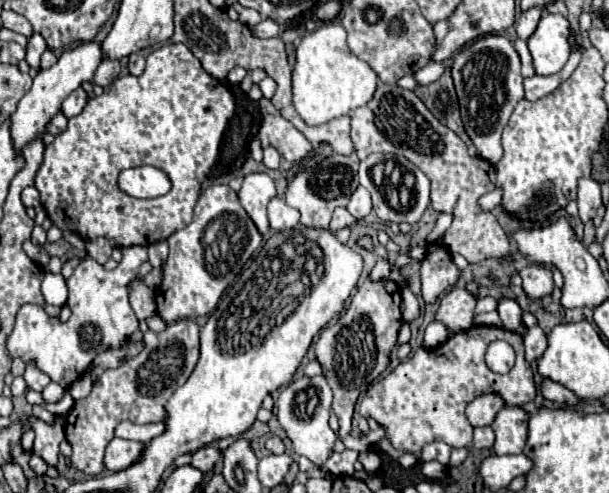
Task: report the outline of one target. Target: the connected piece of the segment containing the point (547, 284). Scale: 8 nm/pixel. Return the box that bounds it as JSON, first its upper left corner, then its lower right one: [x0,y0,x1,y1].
[520,264,554,300]

